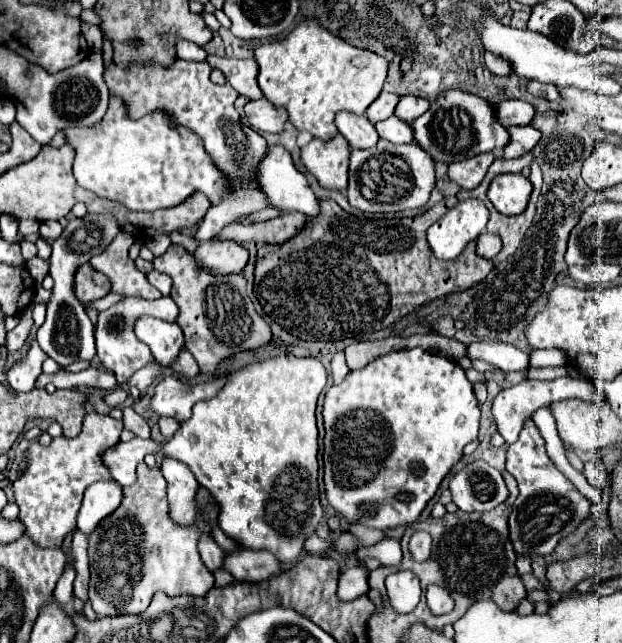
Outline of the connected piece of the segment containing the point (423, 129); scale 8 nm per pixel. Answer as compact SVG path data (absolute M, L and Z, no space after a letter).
M460 90L442 92L410 126L416 142L432 156L432 160L446 164L472 158L482 152L492 152L494 148L502 150L510 140L506 128L498 124L494 108L484 98Z

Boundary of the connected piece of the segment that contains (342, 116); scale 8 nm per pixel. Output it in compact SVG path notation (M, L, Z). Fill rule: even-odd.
M338 112L336 126L352 148L372 148L380 140L374 124L368 122L366 116L358 116L352 112Z

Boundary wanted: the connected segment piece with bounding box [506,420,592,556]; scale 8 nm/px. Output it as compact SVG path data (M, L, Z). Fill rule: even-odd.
M532 420L524 424L524 432L520 432L518 442L508 446L506 470L516 478L520 488L520 496L516 498L508 518L514 550L524 556L550 554L562 538L570 536L586 520L592 502L582 496L578 488L554 466L546 452L546 442Z

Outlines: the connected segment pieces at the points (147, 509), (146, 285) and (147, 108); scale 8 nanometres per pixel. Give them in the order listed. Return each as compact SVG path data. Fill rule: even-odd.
M138 464L138 480L124 488L122 504L90 534L90 602L98 616L140 614L156 592L168 596L204 596L214 586L214 576L204 568L196 542L200 530L178 526L168 516L166 480L160 468Z
M120 232L114 238L114 242L108 246L108 250L94 256L90 264L92 268L108 276L112 284L112 292L120 296L138 296L146 300L160 298L162 294L148 282L146 274L140 272L134 260L128 256L128 244L132 242L134 238L128 232Z
M176 60L172 66L162 68L158 64L132 64L128 72L124 68L112 64L104 70L104 80L110 88L110 94L120 98L126 106L126 114L134 120L162 108L174 114L180 126L196 132L208 154L212 156L212 162L220 172L228 172L228 176L236 176L236 188L232 188L232 196L224 196L216 208L210 208L204 220L198 226L196 240L206 242L212 236L220 234L222 228L228 224L236 224L242 218L250 216L252 212L258 212L268 206L268 200L264 200L264 192L256 188L256 180L252 180L252 172L256 172L256 164L264 160L268 154L268 142L254 130L246 128L240 122L240 114L234 108L234 100L238 98L238 92L232 90L232 86L224 84L218 86L210 80L210 64L208 62L186 62Z

